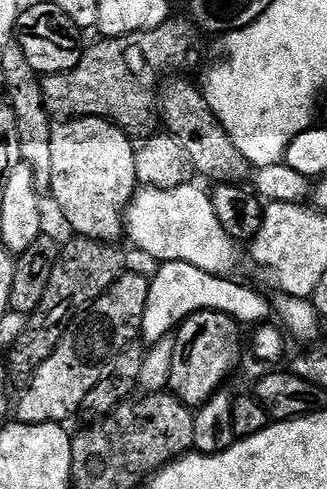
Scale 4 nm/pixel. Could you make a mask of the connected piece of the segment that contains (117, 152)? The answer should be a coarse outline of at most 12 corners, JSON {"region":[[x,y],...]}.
{"region":[[116,123],[55,139],[57,199],[78,236],[113,243],[139,190]]}

